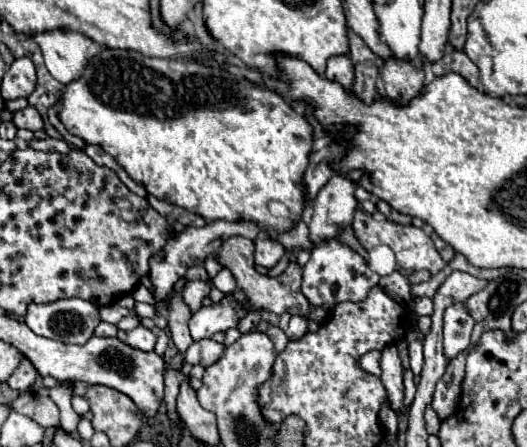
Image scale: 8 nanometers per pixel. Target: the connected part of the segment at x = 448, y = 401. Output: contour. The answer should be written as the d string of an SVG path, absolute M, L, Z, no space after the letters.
M450 361L444 377L436 385L432 409L440 415L440 419L448 419L458 409L460 389L462 389L462 379L464 379L464 365L466 363L462 361Z

